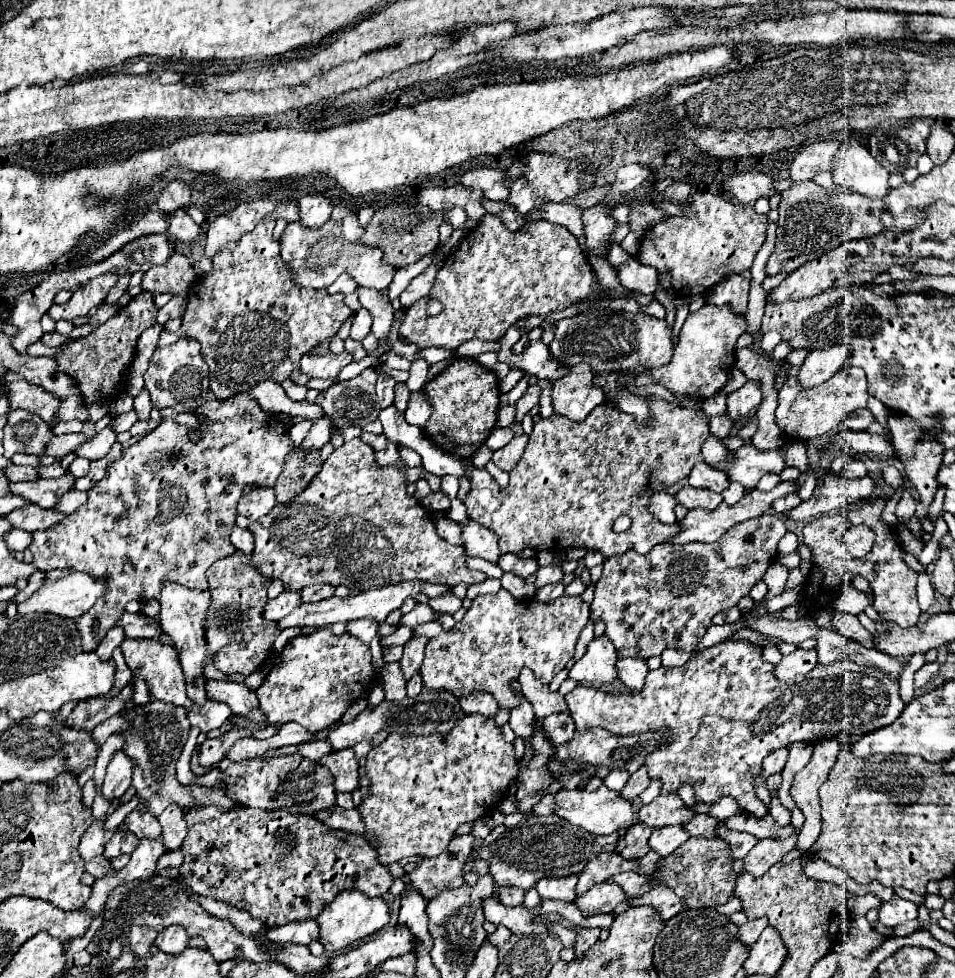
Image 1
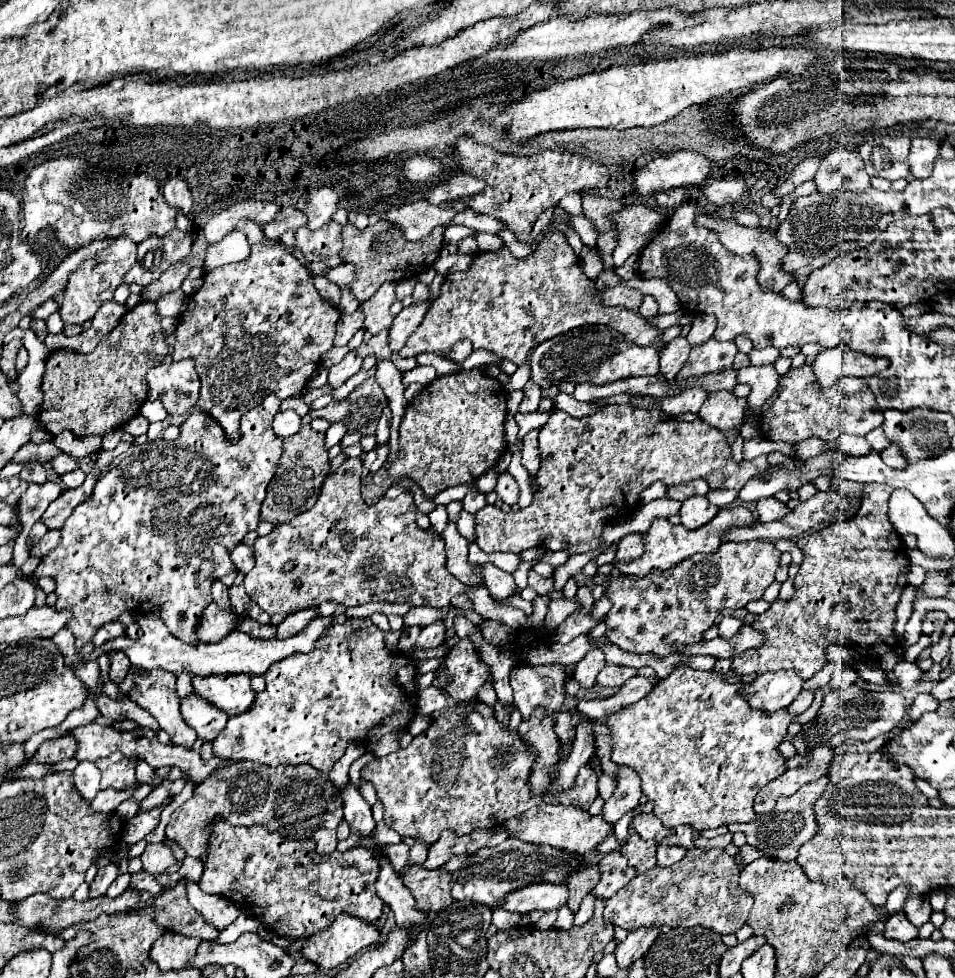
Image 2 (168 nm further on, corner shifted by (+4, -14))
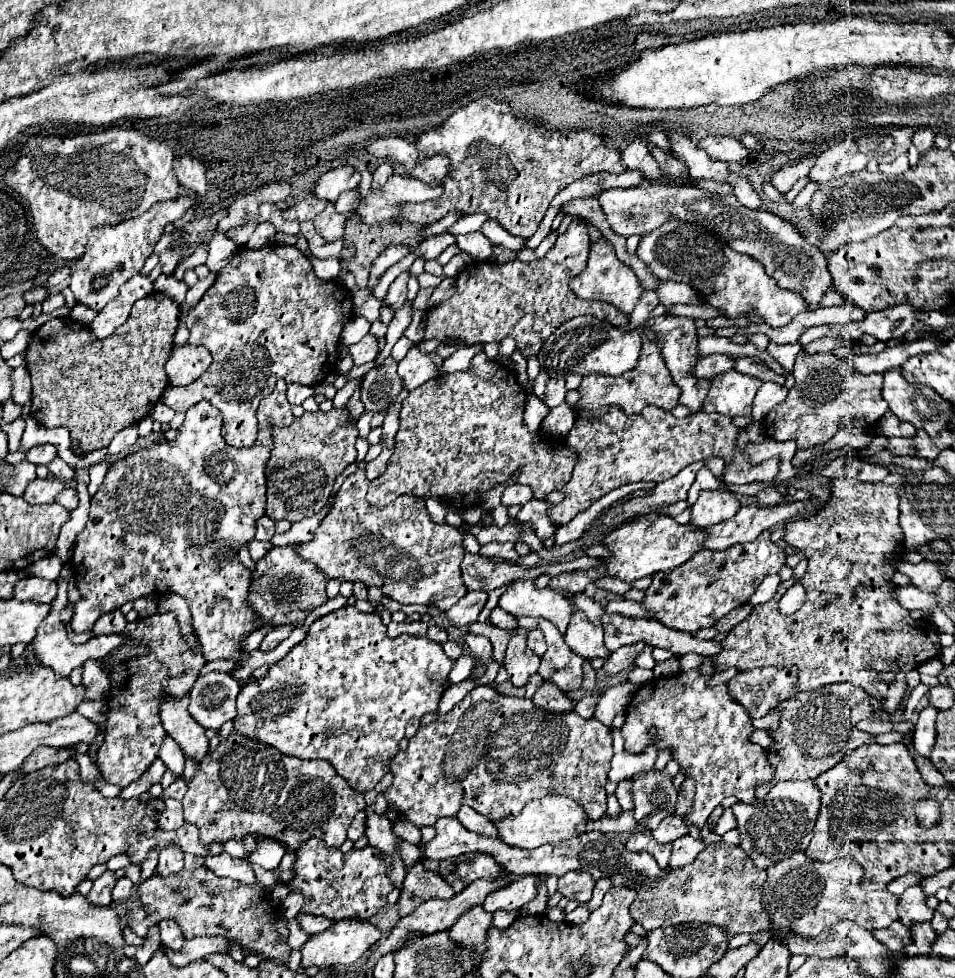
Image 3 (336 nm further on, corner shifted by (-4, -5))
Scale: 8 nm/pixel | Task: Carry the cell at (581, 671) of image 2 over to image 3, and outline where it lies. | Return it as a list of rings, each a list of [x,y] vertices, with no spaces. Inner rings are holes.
[[[576,611],[574,617],[570,619],[570,625],[568,625],[564,639],[576,655],[596,659],[596,657],[610,655],[610,651],[606,649],[606,645],[602,641],[602,635],[604,635],[604,629],[600,625],[590,623],[584,613]]]

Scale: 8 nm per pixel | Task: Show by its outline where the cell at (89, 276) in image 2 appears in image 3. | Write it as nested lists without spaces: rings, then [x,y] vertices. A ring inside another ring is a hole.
[[[180,195],[180,199],[156,203],[154,207],[150,207],[150,211],[142,213],[138,219],[128,219],[114,227],[98,227],[98,229],[90,231],[86,255],[82,259],[74,261],[76,265],[74,265],[72,279],[70,279],[70,289],[76,297],[76,301],[94,311],[100,311],[104,305],[108,305],[118,295],[118,289],[132,275],[136,275],[142,269],[144,261],[152,255],[154,245],[162,237],[166,223],[178,221],[188,209],[196,207],[198,203],[200,203],[200,199]]]

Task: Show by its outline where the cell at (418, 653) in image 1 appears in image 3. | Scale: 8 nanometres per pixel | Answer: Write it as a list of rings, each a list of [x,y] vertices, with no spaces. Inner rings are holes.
[[[468,591],[468,595],[462,597],[450,611],[446,611],[446,615],[450,617],[450,621],[456,627],[470,625],[470,623],[478,621],[478,615],[484,609],[486,601],[488,601],[486,591]]]

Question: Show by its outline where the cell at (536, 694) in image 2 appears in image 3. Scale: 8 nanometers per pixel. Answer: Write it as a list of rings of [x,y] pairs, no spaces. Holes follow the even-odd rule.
[[[526,633],[512,635],[502,665],[506,667],[508,679],[514,687],[524,687],[528,683],[528,677],[538,671],[540,657],[528,647]]]

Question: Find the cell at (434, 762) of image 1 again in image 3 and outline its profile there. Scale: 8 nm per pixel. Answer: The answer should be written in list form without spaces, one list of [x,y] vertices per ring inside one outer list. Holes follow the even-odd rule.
[[[478,685],[476,689],[472,689],[450,713],[438,717],[436,721],[428,723],[428,725],[420,725],[418,733],[408,741],[406,749],[400,749],[396,753],[396,757],[390,761],[390,773],[394,773],[394,783],[388,787],[388,791],[384,793],[388,807],[396,809],[404,819],[412,821],[416,827],[424,827],[424,825],[434,825],[438,819],[442,817],[450,817],[456,815],[458,809],[462,805],[472,807],[474,811],[478,811],[480,815],[488,817],[488,819],[500,819],[502,815],[514,815],[514,811],[522,811],[522,807],[534,799],[542,799],[546,795],[564,795],[570,797],[574,801],[578,801],[584,809],[584,813],[588,815],[590,821],[600,819],[606,813],[606,791],[604,785],[608,781],[608,771],[610,771],[610,761],[612,761],[612,735],[610,735],[610,727],[606,727],[604,723],[600,723],[598,719],[582,719],[578,713],[568,711],[568,713],[552,713],[552,711],[544,711],[540,707],[534,707],[534,703],[530,699],[518,699],[518,697],[506,697],[500,695],[496,689],[492,689],[490,685]],[[496,739],[516,739],[514,745],[508,747],[496,747]]]

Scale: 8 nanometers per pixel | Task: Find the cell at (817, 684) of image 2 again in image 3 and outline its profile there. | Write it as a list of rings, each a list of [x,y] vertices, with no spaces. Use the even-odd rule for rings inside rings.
[[[834,683],[834,685],[814,689],[810,693],[800,693],[794,699],[786,699],[786,703],[780,703],[776,711],[780,713],[780,723],[776,729],[768,729],[768,735],[772,737],[774,743],[770,749],[766,749],[766,755],[772,767],[788,767],[788,769],[776,769],[770,783],[758,785],[756,787],[758,799],[764,797],[770,791],[770,787],[774,787],[774,783],[796,781],[796,779],[800,781],[816,779],[820,773],[832,769],[842,757],[846,757],[854,749],[868,743],[880,743],[880,745],[904,743],[920,769],[930,767],[930,761],[918,755],[912,741],[906,739],[902,733],[890,731],[890,733],[870,735],[870,733],[858,731],[856,723],[870,719],[870,715],[874,713],[874,705],[870,703],[870,697],[866,695],[866,691],[862,691],[860,687],[852,683]]]

